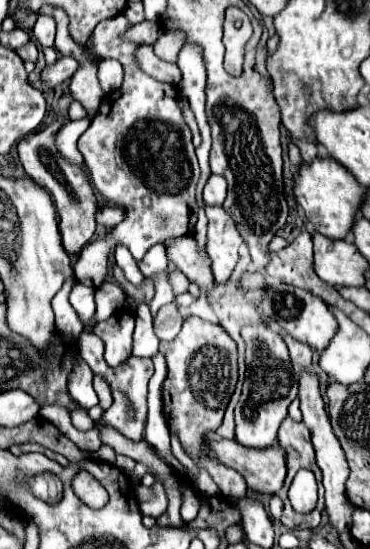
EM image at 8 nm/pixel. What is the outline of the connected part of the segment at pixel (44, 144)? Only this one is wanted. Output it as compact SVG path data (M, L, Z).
M56 120L54 124L50 124L46 130L36 132L26 136L20 144L18 144L18 156L20 156L20 164L24 166L24 172L30 180L34 180L40 188L44 188L58 212L60 218L60 234L62 234L62 242L64 242L64 250L70 254L78 254L94 236L94 214L98 210L98 198L96 192L92 190L86 172L82 166L70 166L66 164L60 154L54 148L54 134L62 128L62 122Z

